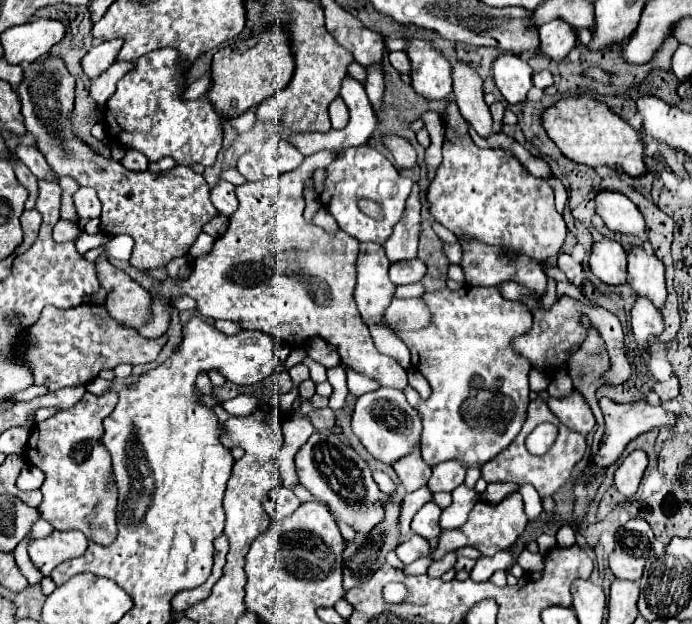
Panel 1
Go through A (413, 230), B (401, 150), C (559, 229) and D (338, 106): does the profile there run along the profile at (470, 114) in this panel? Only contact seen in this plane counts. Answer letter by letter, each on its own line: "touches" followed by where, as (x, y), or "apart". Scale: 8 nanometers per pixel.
A: apart
B: apart
C: touches (460, 111)
D: apart

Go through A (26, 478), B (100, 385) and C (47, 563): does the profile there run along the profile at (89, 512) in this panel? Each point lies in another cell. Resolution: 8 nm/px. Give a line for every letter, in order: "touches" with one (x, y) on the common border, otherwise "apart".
A: touches (40, 470)
B: touches (98, 394)
C: touches (71, 530)

